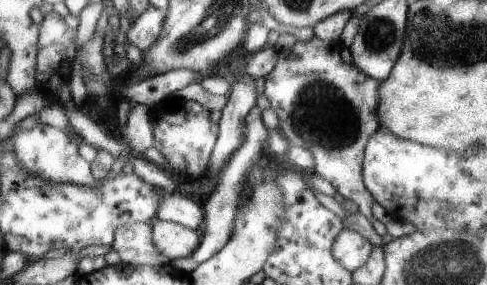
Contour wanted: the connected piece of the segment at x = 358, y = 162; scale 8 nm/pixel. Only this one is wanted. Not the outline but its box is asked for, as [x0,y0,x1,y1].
[265,34,383,218]

